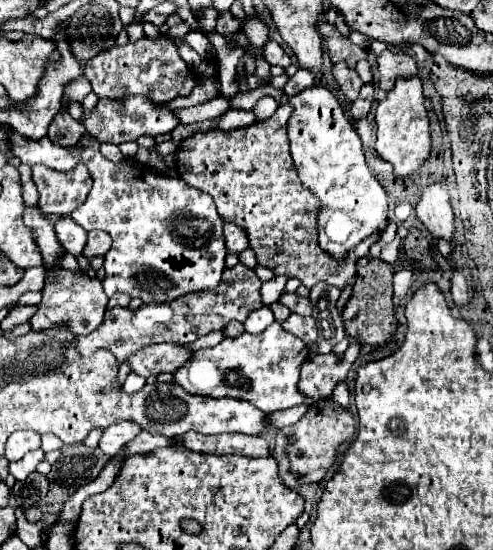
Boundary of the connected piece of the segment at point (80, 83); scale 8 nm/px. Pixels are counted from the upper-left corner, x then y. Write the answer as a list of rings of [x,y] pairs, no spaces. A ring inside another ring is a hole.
[[[86,77],[74,79],[74,81],[68,85],[66,93],[64,93],[64,101],[82,101],[90,91],[92,91],[92,89],[90,89],[90,81],[88,81]]]

